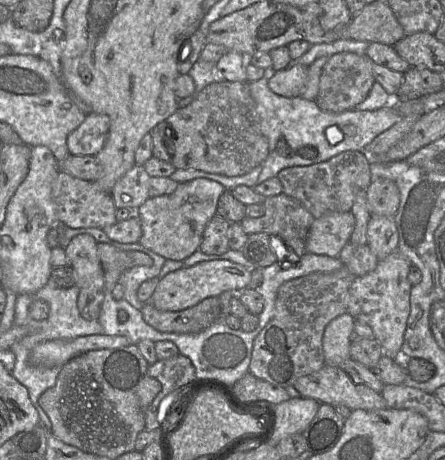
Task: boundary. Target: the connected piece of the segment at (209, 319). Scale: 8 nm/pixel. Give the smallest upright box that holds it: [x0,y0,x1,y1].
[140,297,221,334]

